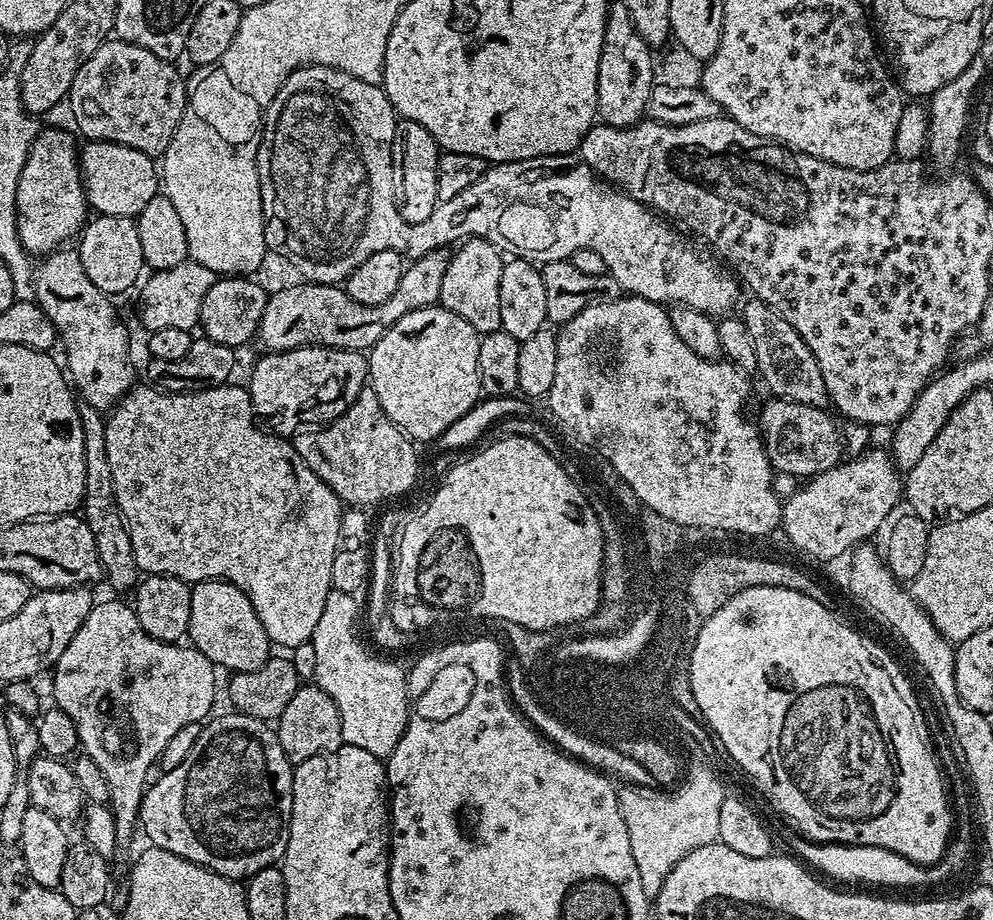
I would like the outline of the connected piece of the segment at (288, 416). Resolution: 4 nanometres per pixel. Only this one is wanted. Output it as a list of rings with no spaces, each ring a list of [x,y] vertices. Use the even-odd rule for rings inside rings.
[[[309,346],[285,352],[269,352],[261,357],[261,360],[253,366],[252,377],[246,381],[246,387],[252,399],[253,413],[261,421],[264,419],[263,423],[281,438],[291,437],[301,426],[323,426],[337,420],[369,383],[368,361],[364,352]]]

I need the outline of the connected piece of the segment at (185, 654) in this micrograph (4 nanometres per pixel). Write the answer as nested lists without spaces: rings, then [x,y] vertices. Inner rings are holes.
[[[108,600],[102,603],[99,601],[93,605],[86,621],[79,627],[77,634],[74,634],[74,638],[70,640],[69,645],[63,650],[62,657],[52,669],[52,675],[54,675],[52,678],[53,703],[75,723],[83,753],[94,761],[98,768],[102,770],[103,776],[106,777],[109,795],[108,804],[115,816],[116,832],[119,837],[124,838],[133,828],[135,830],[139,823],[141,802],[144,800],[144,790],[148,785],[148,772],[159,761],[160,754],[166,748],[166,744],[170,742],[171,738],[174,738],[178,730],[182,730],[183,726],[201,723],[211,715],[209,712],[216,698],[216,675],[218,675],[216,667],[197,648],[186,644],[170,644],[164,640],[151,638],[150,634],[147,634],[146,630],[142,629],[142,624],[138,622],[135,609],[129,603],[126,605],[116,600]]]

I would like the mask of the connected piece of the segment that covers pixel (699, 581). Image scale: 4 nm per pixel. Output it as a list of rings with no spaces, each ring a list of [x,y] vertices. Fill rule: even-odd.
[[[724,552],[721,556],[704,556],[695,562],[700,565],[700,572],[692,576],[692,600],[696,600],[696,608],[704,608],[704,612],[708,612],[711,616],[731,596],[742,590],[750,590],[754,586],[782,586],[782,590],[798,590],[798,594],[806,594],[806,598],[814,598],[814,602],[823,604],[828,604],[830,600],[818,581],[811,580],[802,569],[795,568],[784,560],[771,560],[768,556],[739,556],[736,552]]]

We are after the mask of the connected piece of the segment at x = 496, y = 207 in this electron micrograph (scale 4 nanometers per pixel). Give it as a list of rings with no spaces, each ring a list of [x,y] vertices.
[[[309,64],[303,68],[294,69],[286,78],[284,85],[278,90],[278,94],[270,102],[270,106],[262,117],[260,149],[256,151],[256,169],[258,170],[260,193],[262,194],[262,210],[264,211],[264,242],[269,253],[281,252],[288,259],[289,266],[297,268],[304,275],[301,277],[305,281],[313,284],[339,285],[342,280],[342,273],[347,274],[358,270],[358,266],[362,266],[362,262],[366,262],[366,258],[370,258],[370,254],[378,254],[378,250],[393,248],[405,258],[419,258],[435,248],[445,248],[455,245],[465,238],[482,236],[485,240],[490,241],[495,248],[500,249],[501,253],[512,258],[529,260],[537,266],[559,260],[571,260],[572,255],[578,250],[594,250],[601,256],[602,262],[606,262],[607,275],[613,276],[623,286],[625,293],[652,300],[655,304],[665,306],[685,304],[707,316],[723,318],[735,309],[732,307],[735,306],[736,299],[738,299],[737,304],[741,299],[741,285],[738,283],[737,277],[727,267],[721,266],[711,255],[708,255],[709,257],[703,256],[694,245],[687,244],[679,236],[681,233],[665,217],[657,214],[647,204],[638,202],[632,196],[627,196],[619,188],[609,184],[608,181],[600,179],[587,164],[576,162],[572,168],[573,157],[571,155],[543,156],[542,158],[530,158],[509,164],[491,165],[488,171],[484,173],[484,177],[478,182],[474,182],[474,186],[466,186],[466,190],[462,190],[462,194],[436,203],[433,212],[422,222],[402,223],[398,214],[398,206],[394,202],[394,182],[392,181],[392,143],[394,142],[397,119],[398,113],[392,107],[381,85],[362,82],[362,78],[354,78],[342,70],[334,70],[317,64]]]

